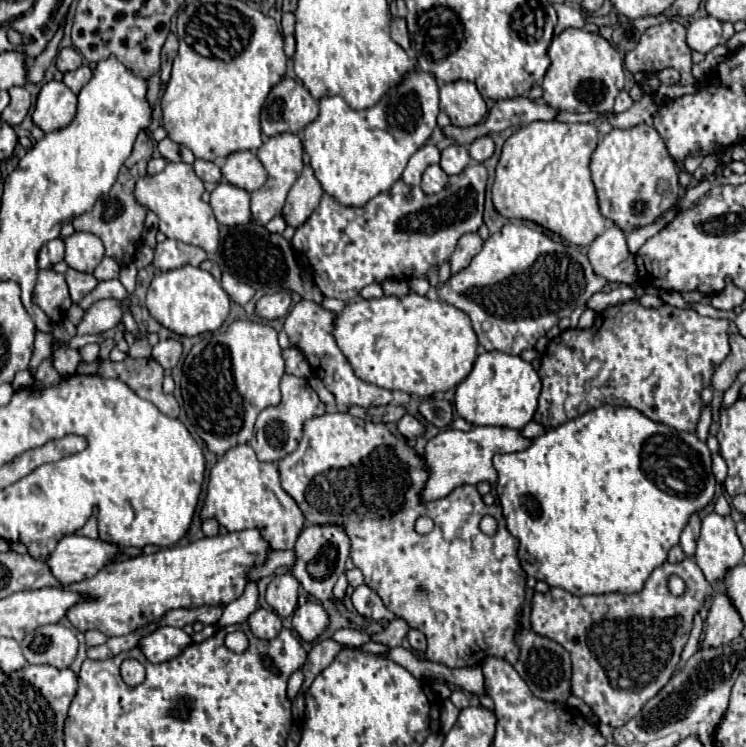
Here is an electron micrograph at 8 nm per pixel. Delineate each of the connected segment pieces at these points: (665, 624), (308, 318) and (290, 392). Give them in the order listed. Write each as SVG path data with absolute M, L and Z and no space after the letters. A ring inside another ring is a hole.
M686 558L678 564L664 562L658 566L650 578L644 582L640 594L602 594L602 596L574 596L562 588L550 588L548 592L536 592L532 598L530 624L532 630L544 638L550 638L562 644L572 658L572 678L570 688L572 694L584 700L594 714L598 714L600 722L620 728L628 720L632 720L642 706L652 700L670 680L680 654L688 642L692 630L692 618L702 608L704 598L712 594L712 586L708 586L702 570L696 566L692 558ZM670 574L678 574L686 582L686 590L682 596L672 596L666 586L666 578Z
M300 300L288 314L286 322L284 322L284 330L290 338L290 344L294 348L298 348L312 372L324 382L324 386L334 394L336 398L336 410L338 412L346 412L348 406L362 406L362 408L368 408L368 406L386 406L392 402L392 392L386 390L386 388L380 388L380 386L372 386L372 384L366 384L362 382L360 378L356 378L356 374L352 372L352 366L350 362L346 360L346 356L340 352L340 348L336 346L336 340L332 336L332 326L334 326L334 318L336 314L334 312L328 312L324 308L320 308L316 302L310 302L310 300Z
M284 374L282 382L280 382L280 388L282 388L282 402L274 408L266 408L266 410L260 412L260 416L256 420L254 438L250 440L250 446L254 448L260 462L278 462L280 458L290 454L298 446L298 440L302 436L304 420L322 416L326 412L324 404L320 402L318 394L310 388L308 380Z

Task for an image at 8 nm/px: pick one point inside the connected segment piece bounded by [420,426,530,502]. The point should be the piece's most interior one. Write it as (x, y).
(454, 458)

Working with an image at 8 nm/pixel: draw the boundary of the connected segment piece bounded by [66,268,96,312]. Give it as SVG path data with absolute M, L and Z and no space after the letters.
M68 270L66 272L66 282L68 282L68 288L70 288L70 296L72 296L72 302L74 302L74 310L80 312L78 308L78 302L84 294L88 294L94 286L96 286L96 278L92 278L92 274L84 274L84 272L78 272L78 270Z

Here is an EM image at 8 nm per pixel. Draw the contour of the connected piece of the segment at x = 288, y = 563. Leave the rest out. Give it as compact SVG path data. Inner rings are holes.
M274 550L264 566L256 566L256 570L252 570L252 578L270 576L270 574L274 574L274 570L280 568L280 566L292 568L294 562L296 562L296 552L294 552L294 550Z

